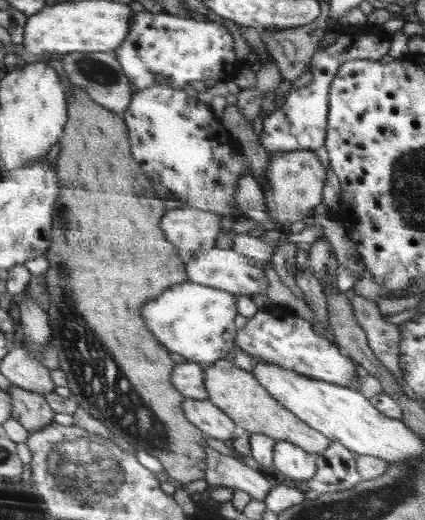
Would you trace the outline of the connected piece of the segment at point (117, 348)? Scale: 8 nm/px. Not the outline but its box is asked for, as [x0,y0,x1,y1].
[46,84,210,484]

